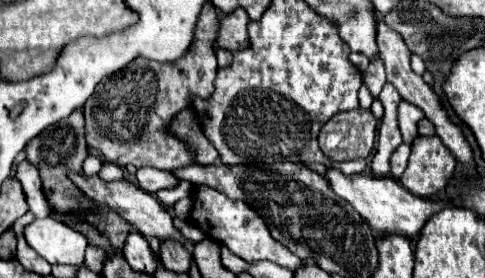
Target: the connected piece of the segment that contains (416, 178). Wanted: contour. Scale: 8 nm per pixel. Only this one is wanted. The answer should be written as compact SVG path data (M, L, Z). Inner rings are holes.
M418 136L412 142L412 154L408 160L408 168L400 182L416 196L428 198L442 190L452 178L456 168L456 160L438 138Z

